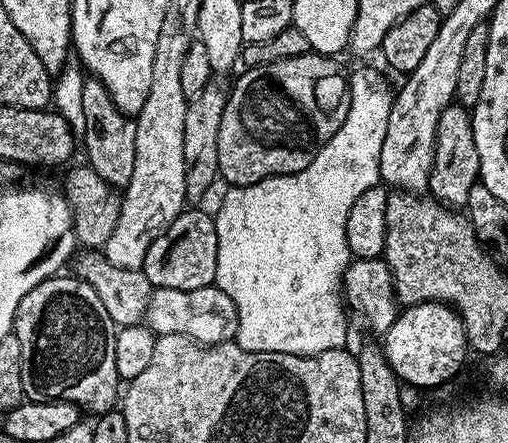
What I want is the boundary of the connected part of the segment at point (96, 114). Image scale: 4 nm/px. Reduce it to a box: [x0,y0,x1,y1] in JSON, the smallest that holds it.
[79,78,137,190]

